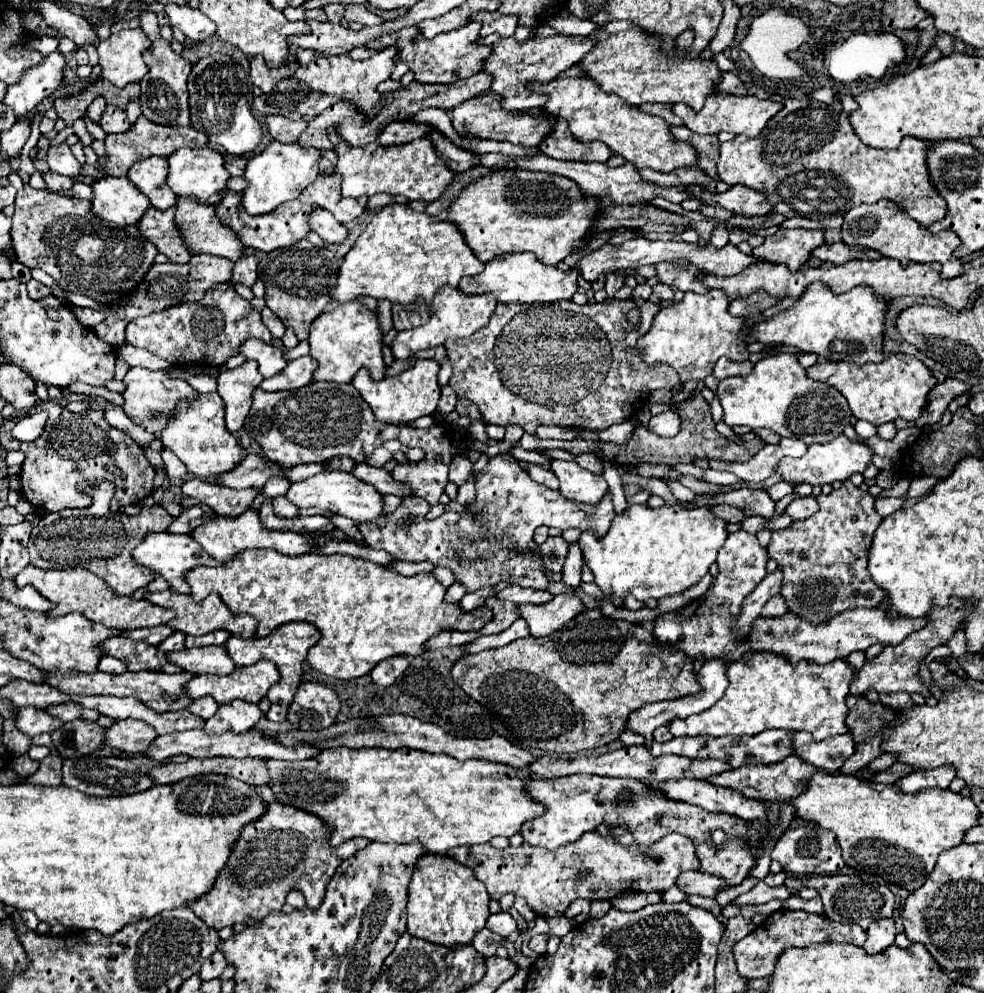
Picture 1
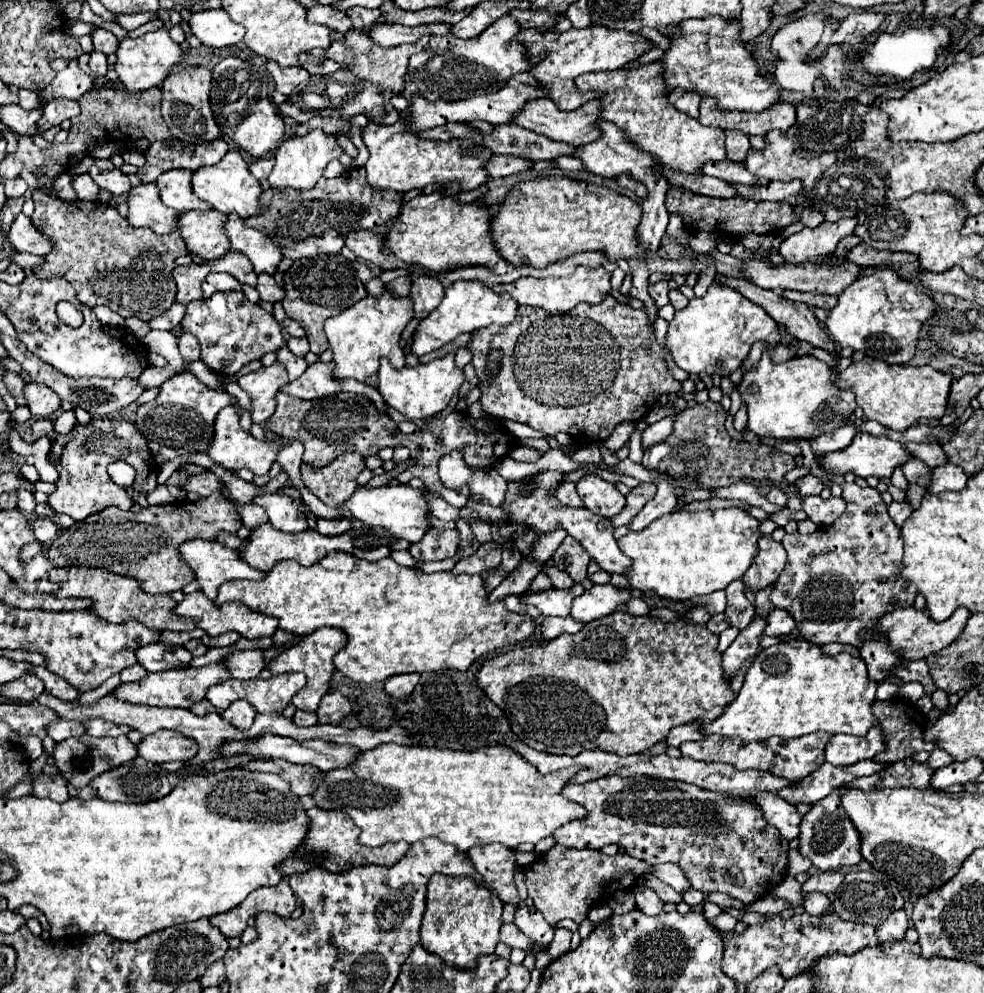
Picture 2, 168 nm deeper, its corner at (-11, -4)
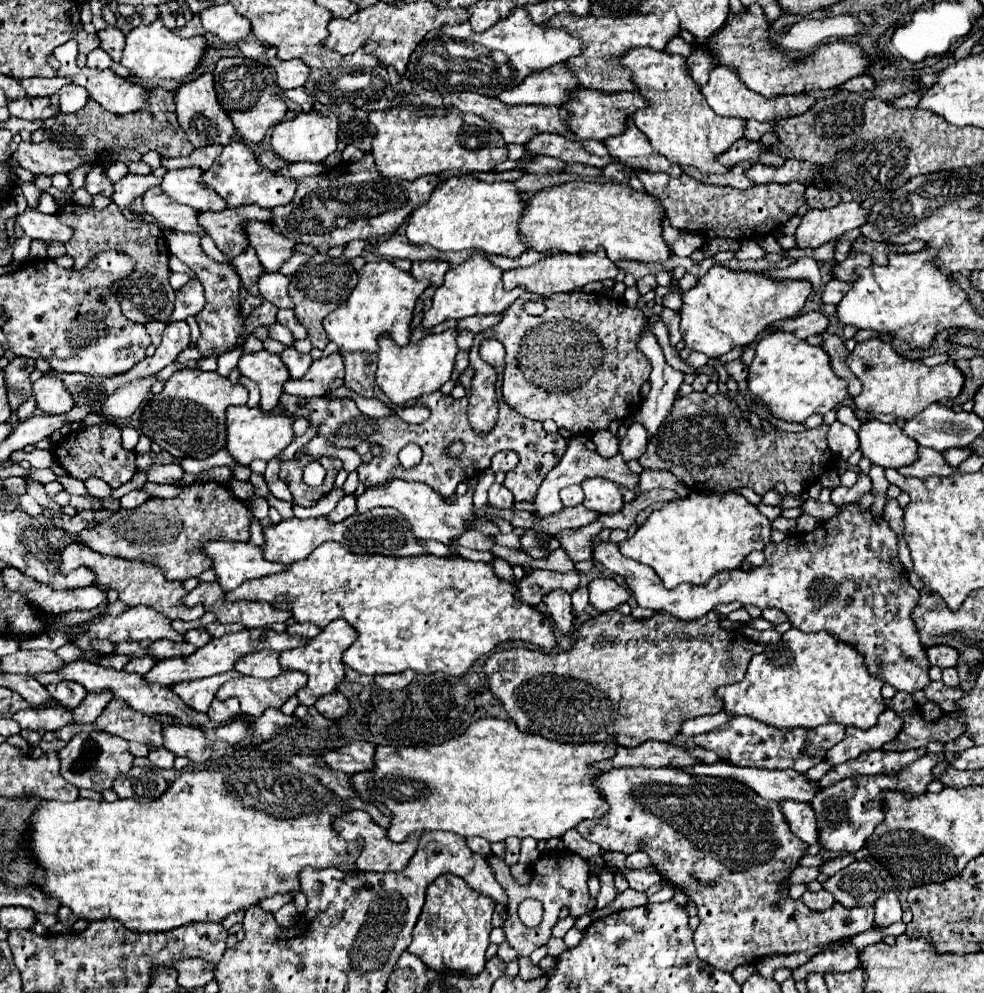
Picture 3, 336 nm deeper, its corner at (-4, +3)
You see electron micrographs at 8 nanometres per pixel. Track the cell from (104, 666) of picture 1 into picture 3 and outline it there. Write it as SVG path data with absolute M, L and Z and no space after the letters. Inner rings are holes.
M145 656L145 658L133 658L123 670L125 672L137 672L137 674L141 674L141 676L145 676L153 666L155 666L155 658L151 658L151 656Z

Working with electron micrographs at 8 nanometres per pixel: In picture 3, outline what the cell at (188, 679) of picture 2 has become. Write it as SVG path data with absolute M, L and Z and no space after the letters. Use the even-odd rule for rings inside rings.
M253 628L253 630L243 630L243 632L237 632L237 634L225 634L221 638L213 638L209 644L205 644L203 648L199 648L193 656L159 660L151 668L151 672L145 674L145 680L147 682L157 682L157 684L169 688L169 686L173 686L177 682L199 680L199 678L207 678L207 676L213 676L213 674L229 672L229 670L233 670L235 662L241 656L245 656L245 654L251 654L251 652L257 652L257 650L277 650L277 652L283 652L283 650L293 650L293 648L305 646L307 642L309 642L309 638L289 636L287 632L285 634L277 634L277 632L269 630L269 628Z

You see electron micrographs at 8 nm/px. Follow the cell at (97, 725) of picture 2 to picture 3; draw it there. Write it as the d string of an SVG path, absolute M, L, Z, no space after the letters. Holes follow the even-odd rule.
M111 700L109 708L105 708L95 724L123 740L137 740L155 748L163 746L163 726L159 722L153 722L153 718L147 718L141 712L133 710L123 700Z

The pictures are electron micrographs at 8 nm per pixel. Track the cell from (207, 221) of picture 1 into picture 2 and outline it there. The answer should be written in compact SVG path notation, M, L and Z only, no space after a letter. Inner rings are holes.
M232 213L228 215L224 229L230 239L230 249L246 255L256 273L268 271L272 275L276 271L276 265L280 263L282 255L280 255L280 249L270 241L266 233L246 227L242 219Z

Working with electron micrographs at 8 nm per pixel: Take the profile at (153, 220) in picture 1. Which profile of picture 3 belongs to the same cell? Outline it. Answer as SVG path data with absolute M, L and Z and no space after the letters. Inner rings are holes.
M239 206L239 208L227 208L221 212L201 212L199 214L201 226L205 228L205 234L209 234L217 248L227 256L235 258L249 246L245 224L249 220L263 220L271 222L273 212L263 210L259 206Z

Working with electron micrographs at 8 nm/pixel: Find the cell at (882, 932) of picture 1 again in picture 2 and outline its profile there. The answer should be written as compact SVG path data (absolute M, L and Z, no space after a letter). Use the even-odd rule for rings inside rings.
M900 909L900 911L894 911L880 927L876 927L876 935L878 935L880 943L886 943L886 941L900 941L900 939L904 939L906 929L908 929L906 911Z

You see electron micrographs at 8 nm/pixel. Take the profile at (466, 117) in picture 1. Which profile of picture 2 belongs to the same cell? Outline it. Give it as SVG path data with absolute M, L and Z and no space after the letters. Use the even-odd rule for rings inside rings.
M530 99L524 103L524 109L518 111L512 119L512 123L524 127L524 129L530 129L530 131L536 131L552 141L562 141L562 143L568 143L568 145L574 145L578 147L580 143L590 143L592 139L596 139L596 135L600 135L600 129L594 127L594 123L598 121L600 117L600 103L596 101L588 101L584 105L580 105L578 109L574 111L560 111L550 99Z

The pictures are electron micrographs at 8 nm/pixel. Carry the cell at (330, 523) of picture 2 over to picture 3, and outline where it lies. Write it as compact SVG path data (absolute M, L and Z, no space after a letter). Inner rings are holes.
M347 496L347 500L339 500L339 504L335 506L335 510L329 514L331 522L341 522L349 516L353 516L357 512L357 504L355 504L355 496Z

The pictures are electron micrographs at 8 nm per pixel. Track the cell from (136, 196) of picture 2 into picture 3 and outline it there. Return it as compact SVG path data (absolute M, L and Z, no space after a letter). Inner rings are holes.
M155 186L155 188L145 192L145 196L143 196L143 208L145 208L147 214L155 216L157 220L161 220L171 230L191 232L191 234L199 234L199 236L205 234L203 226L197 220L199 212L189 208L189 206L185 206L185 204L173 202L161 190L161 186Z

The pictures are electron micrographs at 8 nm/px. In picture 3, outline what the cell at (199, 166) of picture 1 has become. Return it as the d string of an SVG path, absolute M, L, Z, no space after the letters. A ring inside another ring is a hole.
M231 142L223 148L221 156L213 162L213 166L203 172L205 184L209 184L225 202L227 206L249 206L257 204L261 208L275 208L289 204L297 190L297 180L287 176L277 176L273 170L261 166L257 162L257 156L243 144L243 142Z

